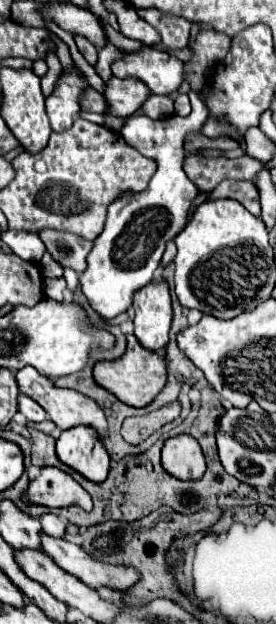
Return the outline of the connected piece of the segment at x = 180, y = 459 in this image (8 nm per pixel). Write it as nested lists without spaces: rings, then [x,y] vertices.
[[[176,435],[164,441],[162,467],[176,479],[200,479],[206,469],[206,461],[198,441],[192,435]]]

